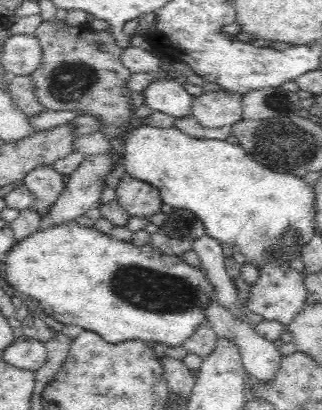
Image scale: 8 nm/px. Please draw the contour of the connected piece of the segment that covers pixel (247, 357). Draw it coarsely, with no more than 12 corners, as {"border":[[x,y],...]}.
{"border":[[215,299],[207,323],[234,341],[244,368],[260,383],[273,383],[279,347],[257,334],[247,319],[231,315]]}

